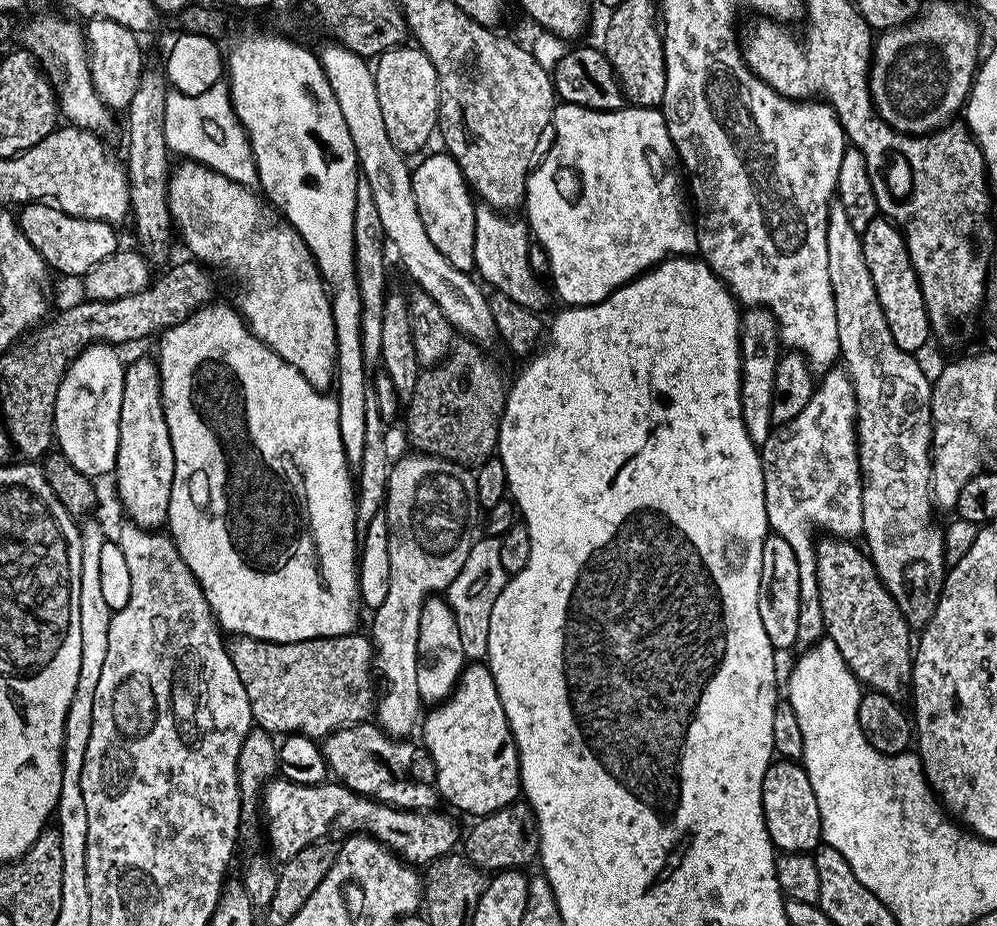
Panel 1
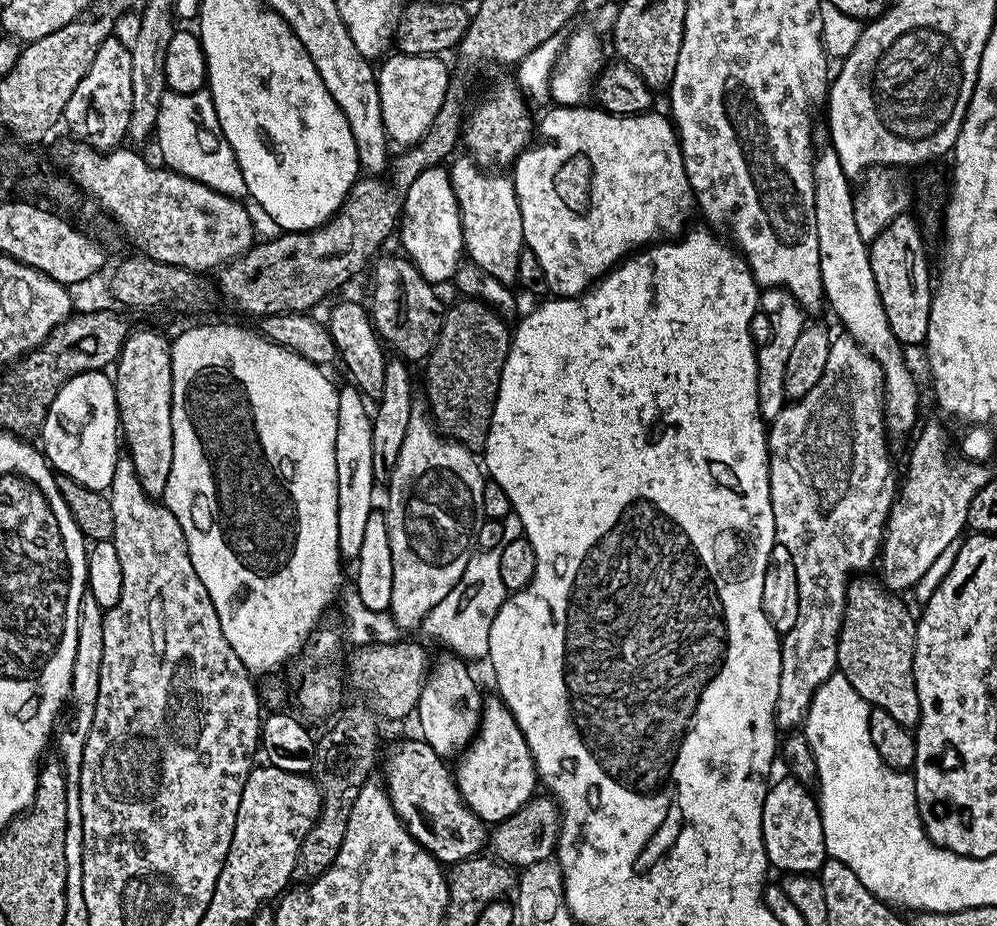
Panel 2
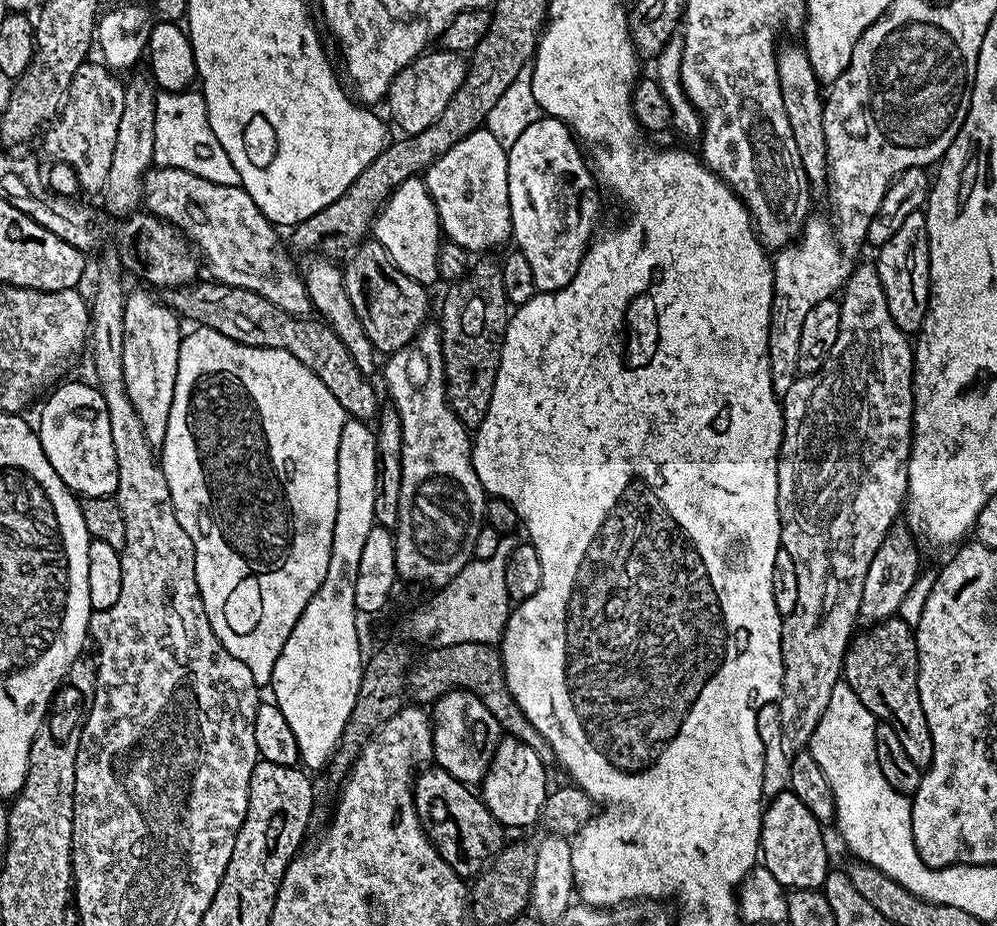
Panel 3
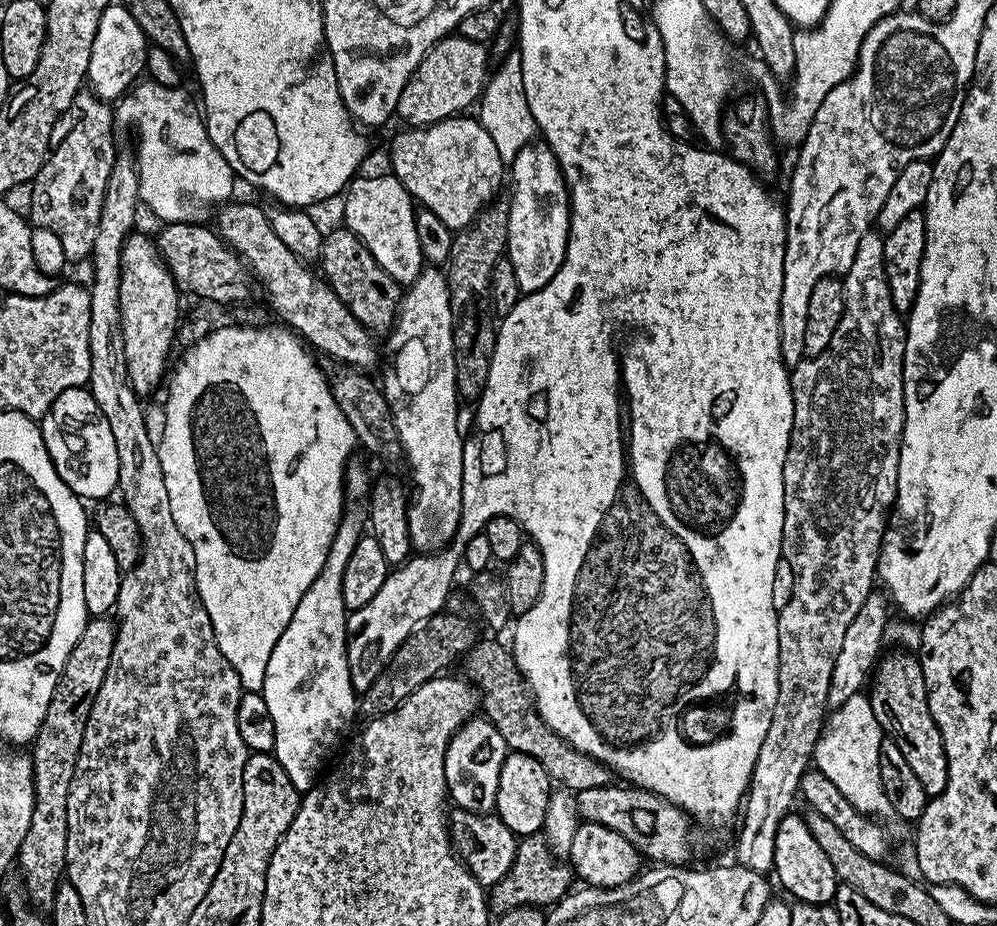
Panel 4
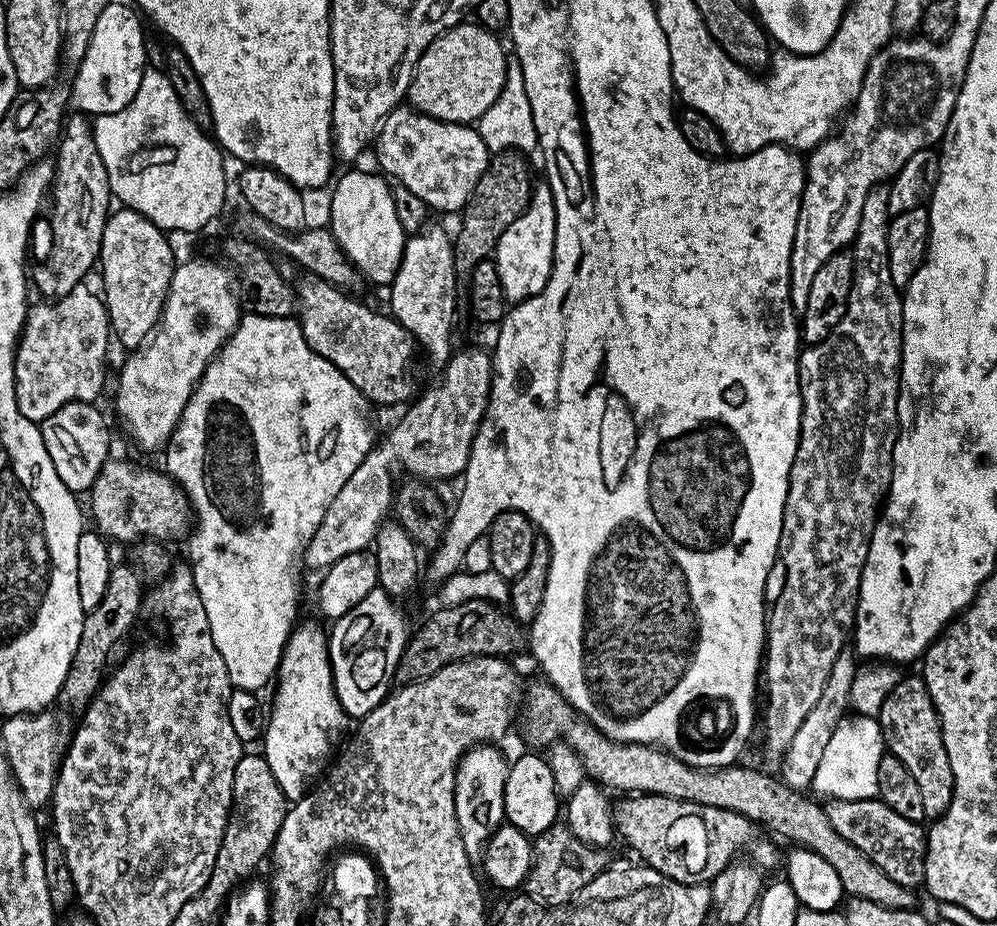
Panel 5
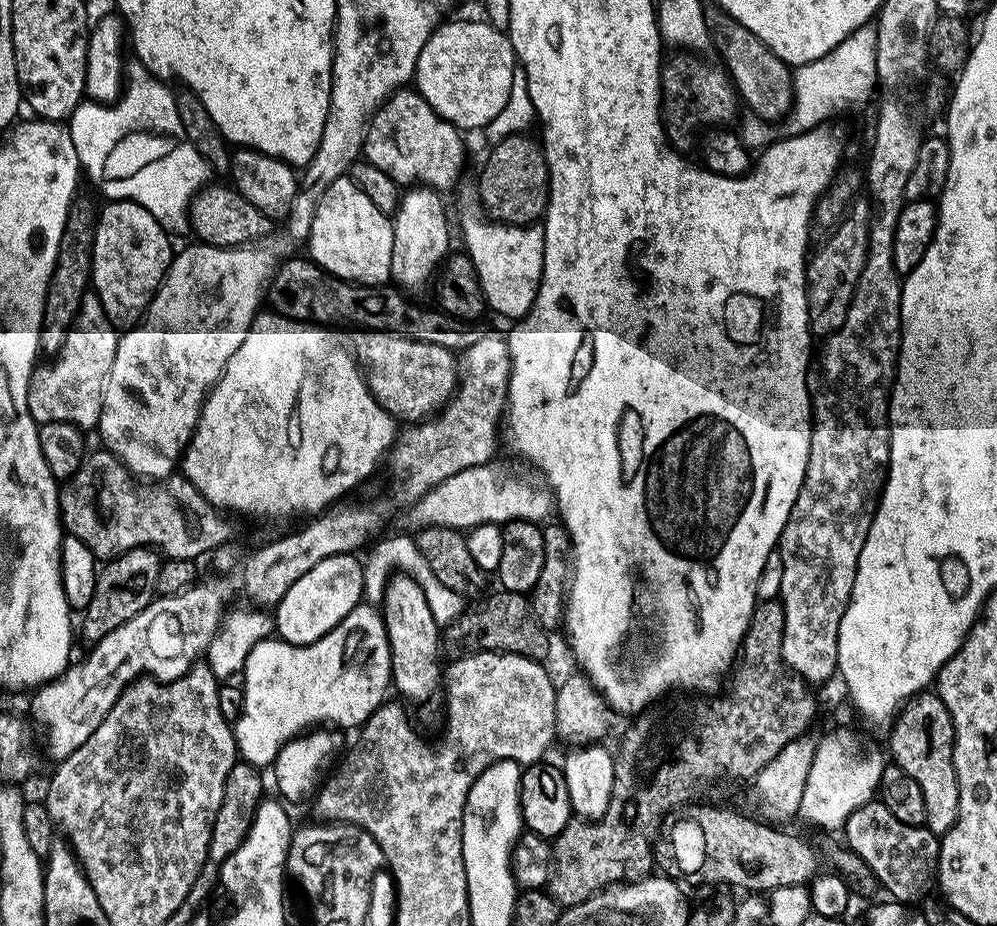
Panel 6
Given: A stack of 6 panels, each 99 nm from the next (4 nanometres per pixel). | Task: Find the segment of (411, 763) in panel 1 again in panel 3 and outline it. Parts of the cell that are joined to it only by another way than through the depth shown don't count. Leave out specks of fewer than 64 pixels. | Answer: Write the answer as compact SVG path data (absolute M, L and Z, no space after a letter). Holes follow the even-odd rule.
M428 766L415 777L412 800L420 816L420 824L429 842L438 850L440 857L459 876L475 878L491 864L506 843L505 829L490 814L479 795L469 785L458 782L446 770Z

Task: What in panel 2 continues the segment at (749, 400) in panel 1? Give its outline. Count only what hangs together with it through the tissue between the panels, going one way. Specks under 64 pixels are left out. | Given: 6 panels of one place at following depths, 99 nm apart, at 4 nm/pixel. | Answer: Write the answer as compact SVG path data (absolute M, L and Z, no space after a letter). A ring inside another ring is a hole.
M766 288L760 293L760 306L752 319L752 341L756 343L758 362L758 406L760 416L766 422L778 418L784 405L789 403L786 394L786 365L798 334L802 334L806 323L805 309L785 288Z

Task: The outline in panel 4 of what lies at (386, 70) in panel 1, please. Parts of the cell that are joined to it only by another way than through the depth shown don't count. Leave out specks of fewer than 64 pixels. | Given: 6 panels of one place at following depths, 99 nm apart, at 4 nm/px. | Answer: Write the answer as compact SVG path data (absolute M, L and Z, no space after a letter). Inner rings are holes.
M449 34L425 54L422 62L414 70L414 74L406 82L402 90L402 98L398 98L396 116L405 120L408 126L427 126L436 124L440 120L447 120L450 116L463 113L468 107L475 105L481 99L485 83L490 76L488 68L488 51L483 44L474 42L470 38L459 34Z

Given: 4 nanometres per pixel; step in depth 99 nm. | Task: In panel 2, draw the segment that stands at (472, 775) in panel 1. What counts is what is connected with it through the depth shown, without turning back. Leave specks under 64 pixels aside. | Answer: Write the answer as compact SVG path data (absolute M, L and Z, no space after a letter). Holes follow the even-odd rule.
M493 698L483 701L480 728L455 761L454 775L466 806L470 806L470 810L474 810L474 814L478 814L478 818L489 826L501 824L532 799L538 788L536 763L518 722L503 700Z

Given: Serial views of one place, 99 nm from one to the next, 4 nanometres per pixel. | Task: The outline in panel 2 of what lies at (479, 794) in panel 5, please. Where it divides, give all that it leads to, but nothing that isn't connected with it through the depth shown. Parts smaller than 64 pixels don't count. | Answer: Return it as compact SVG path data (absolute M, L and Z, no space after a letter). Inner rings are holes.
M443 654L444 656L435 657L431 665L428 678L422 686L420 701L416 703L414 713L415 719L420 719L419 735L442 757L456 758L460 753L471 744L476 737L476 732L480 728L480 713L482 711L482 695L480 688L476 685L476 680L472 677L472 672L467 663L455 654Z

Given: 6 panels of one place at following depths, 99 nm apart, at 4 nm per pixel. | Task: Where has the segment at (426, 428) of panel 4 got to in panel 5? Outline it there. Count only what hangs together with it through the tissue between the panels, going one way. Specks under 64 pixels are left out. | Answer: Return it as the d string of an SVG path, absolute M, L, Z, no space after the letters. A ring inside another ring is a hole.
M425 227L424 231L409 235L404 241L404 253L402 262L396 271L396 277L392 280L391 315L416 341L419 351L428 355L428 360L437 366L448 363L449 356L454 351L452 345L452 323L456 320L456 253L453 241L440 228Z

